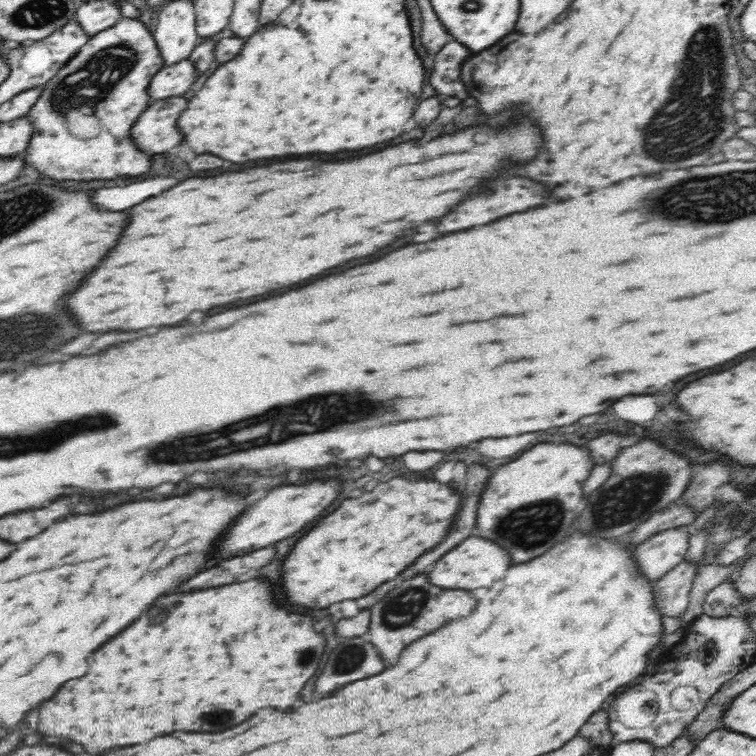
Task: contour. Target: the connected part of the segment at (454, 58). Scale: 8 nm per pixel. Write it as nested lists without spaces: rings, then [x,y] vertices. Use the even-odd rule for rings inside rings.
[[[456,40],[445,44],[442,52],[438,52],[434,56],[434,64],[430,70],[430,80],[428,80],[430,86],[438,94],[464,100],[468,96],[468,92],[464,90],[460,80],[462,63],[476,53],[478,52],[471,52]]]

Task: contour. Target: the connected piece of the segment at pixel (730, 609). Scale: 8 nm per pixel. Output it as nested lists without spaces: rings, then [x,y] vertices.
[[[726,581],[706,594],[703,614],[711,618],[730,618],[736,615],[735,610],[742,603],[734,582]]]

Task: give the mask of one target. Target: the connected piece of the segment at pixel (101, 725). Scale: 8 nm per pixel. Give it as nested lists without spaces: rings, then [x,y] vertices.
[[[248,580],[248,582],[228,584],[228,586],[220,586],[220,588],[208,588],[208,590],[200,590],[200,592],[172,594],[172,596],[166,596],[166,598],[162,596],[162,600],[158,600],[158,604],[154,604],[154,608],[150,608],[150,612],[146,612],[146,616],[140,616],[138,622],[130,624],[130,628],[126,628],[118,636],[110,638],[102,648],[98,648],[98,652],[94,652],[94,660],[90,660],[88,674],[86,676],[82,676],[78,680],[66,682],[58,690],[58,694],[54,694],[54,698],[50,698],[46,704],[40,706],[40,724],[38,724],[38,730],[56,730],[56,732],[42,732],[42,734],[44,736],[64,738],[66,742],[80,744],[88,754],[94,754],[94,752],[110,750],[114,746],[150,744],[156,738],[162,738],[164,734],[170,734],[172,730],[222,732],[222,730],[228,730],[228,728],[244,722],[246,718],[250,718],[252,714],[256,714],[256,710],[268,708],[268,706],[270,708],[284,710],[292,702],[296,702],[300,690],[316,674],[316,670],[318,670],[318,666],[320,666],[320,662],[324,658],[326,642],[324,642],[324,638],[322,638],[320,632],[314,632],[312,626],[314,626],[314,618],[304,616],[304,614],[296,614],[296,612],[288,612],[286,608],[282,608],[276,602],[276,596],[272,592],[272,584],[270,582],[264,582],[264,580]]]

